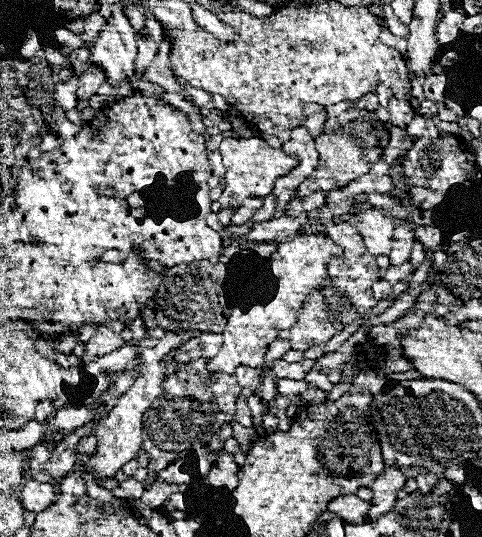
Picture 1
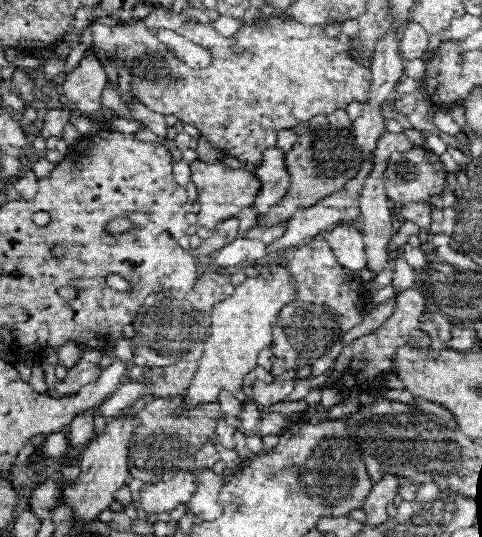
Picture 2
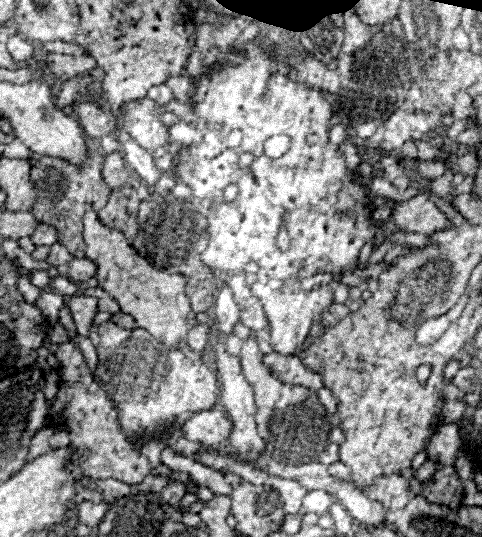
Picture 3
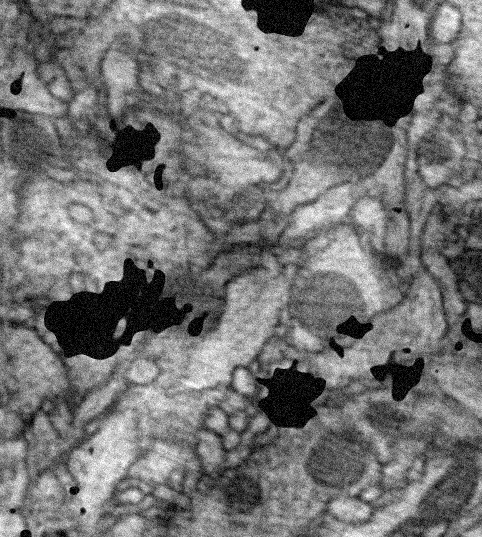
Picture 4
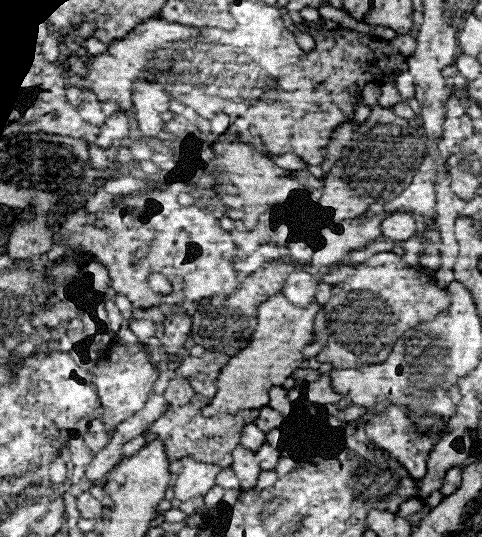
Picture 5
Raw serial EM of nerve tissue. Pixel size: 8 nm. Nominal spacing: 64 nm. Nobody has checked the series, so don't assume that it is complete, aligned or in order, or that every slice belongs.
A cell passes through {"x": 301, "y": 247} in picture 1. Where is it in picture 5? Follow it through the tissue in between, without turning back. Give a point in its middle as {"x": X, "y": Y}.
{"x": 277, "y": 351}

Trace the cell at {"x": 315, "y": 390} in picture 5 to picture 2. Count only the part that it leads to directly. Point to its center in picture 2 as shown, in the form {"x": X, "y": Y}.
{"x": 265, "y": 395}

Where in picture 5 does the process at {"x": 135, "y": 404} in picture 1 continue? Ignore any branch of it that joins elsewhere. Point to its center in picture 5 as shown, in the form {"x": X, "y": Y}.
{"x": 138, "y": 485}

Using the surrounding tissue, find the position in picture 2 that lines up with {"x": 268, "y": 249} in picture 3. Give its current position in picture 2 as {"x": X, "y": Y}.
{"x": 159, "y": 230}

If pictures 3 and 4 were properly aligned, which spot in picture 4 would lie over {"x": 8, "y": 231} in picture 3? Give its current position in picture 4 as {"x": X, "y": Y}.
{"x": 222, "y": 461}

